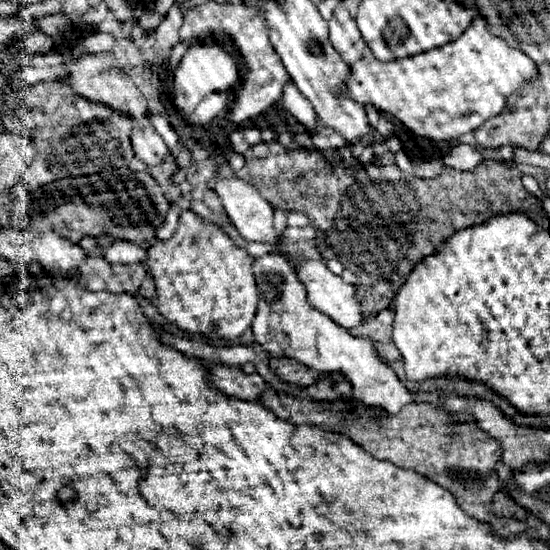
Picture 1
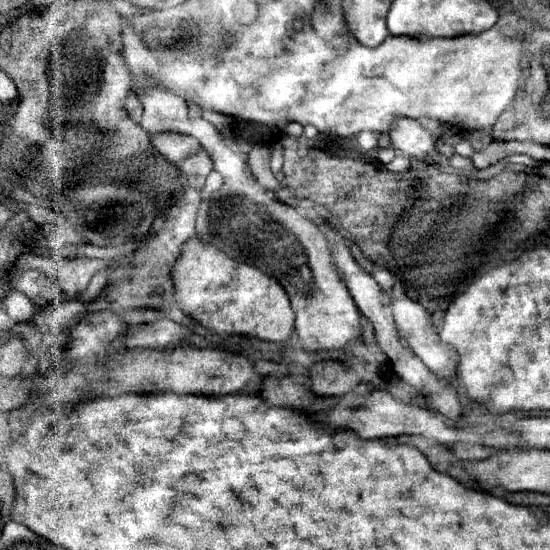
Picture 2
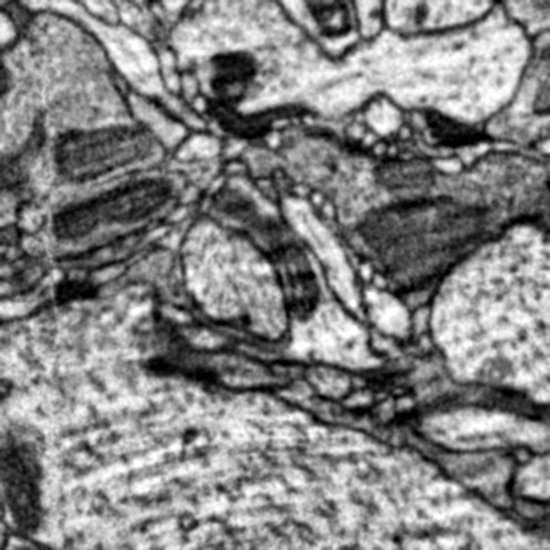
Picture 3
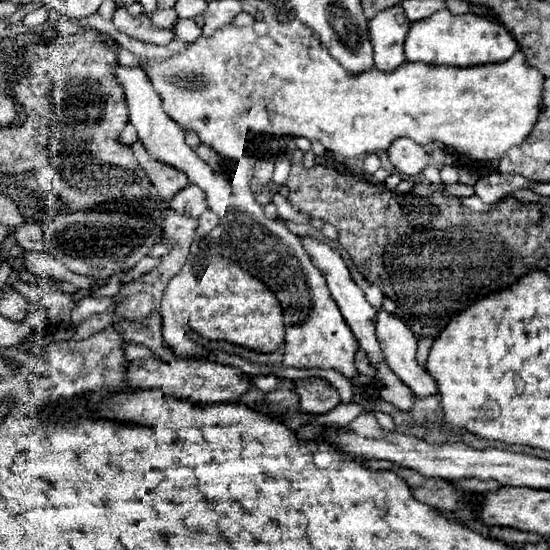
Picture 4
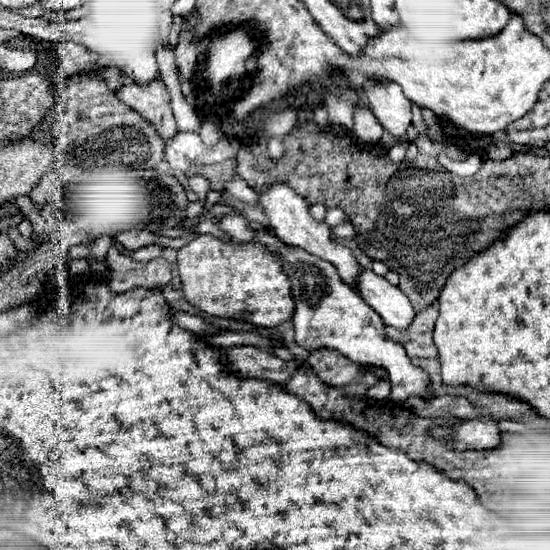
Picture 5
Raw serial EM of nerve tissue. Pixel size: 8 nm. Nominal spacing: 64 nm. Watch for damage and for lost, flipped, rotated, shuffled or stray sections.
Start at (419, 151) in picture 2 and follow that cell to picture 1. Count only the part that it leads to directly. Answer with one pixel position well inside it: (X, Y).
(298, 32)

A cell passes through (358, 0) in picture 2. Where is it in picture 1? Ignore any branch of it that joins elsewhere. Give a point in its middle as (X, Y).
(344, 35)

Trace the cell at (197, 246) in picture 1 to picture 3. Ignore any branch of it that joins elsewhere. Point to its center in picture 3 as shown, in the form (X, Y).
(229, 278)

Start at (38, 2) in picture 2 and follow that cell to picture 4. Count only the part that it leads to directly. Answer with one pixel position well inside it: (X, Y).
(64, 26)

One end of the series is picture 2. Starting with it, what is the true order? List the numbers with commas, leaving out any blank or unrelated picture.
2, 4, 3, 5, 1

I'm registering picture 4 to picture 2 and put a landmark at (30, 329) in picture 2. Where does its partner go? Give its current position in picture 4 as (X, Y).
(10, 354)

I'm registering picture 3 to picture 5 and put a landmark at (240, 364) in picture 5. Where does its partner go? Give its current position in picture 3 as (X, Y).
(242, 374)

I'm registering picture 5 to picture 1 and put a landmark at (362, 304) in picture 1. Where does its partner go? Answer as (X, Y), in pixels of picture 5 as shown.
(403, 300)

